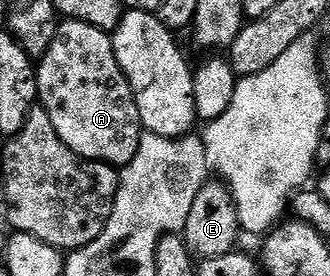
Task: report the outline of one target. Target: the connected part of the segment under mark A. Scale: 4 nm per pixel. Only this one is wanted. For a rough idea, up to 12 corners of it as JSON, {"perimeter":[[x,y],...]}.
{"perimeter":[[63,20],[39,104],[84,159],[132,163],[144,130],[111,34]]}

